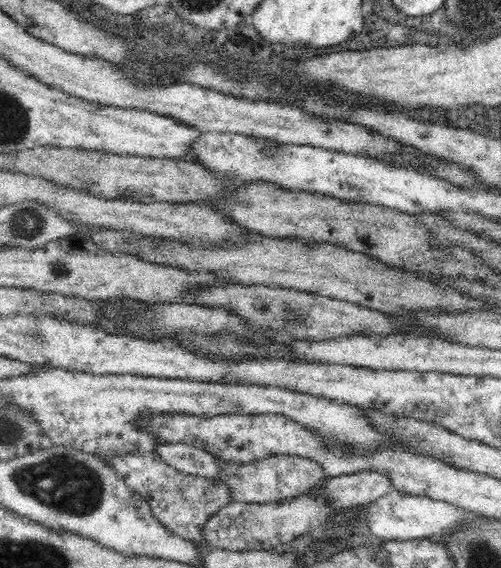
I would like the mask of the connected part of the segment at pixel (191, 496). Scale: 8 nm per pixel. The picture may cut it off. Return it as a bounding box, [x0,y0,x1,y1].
[103,452,231,548]

